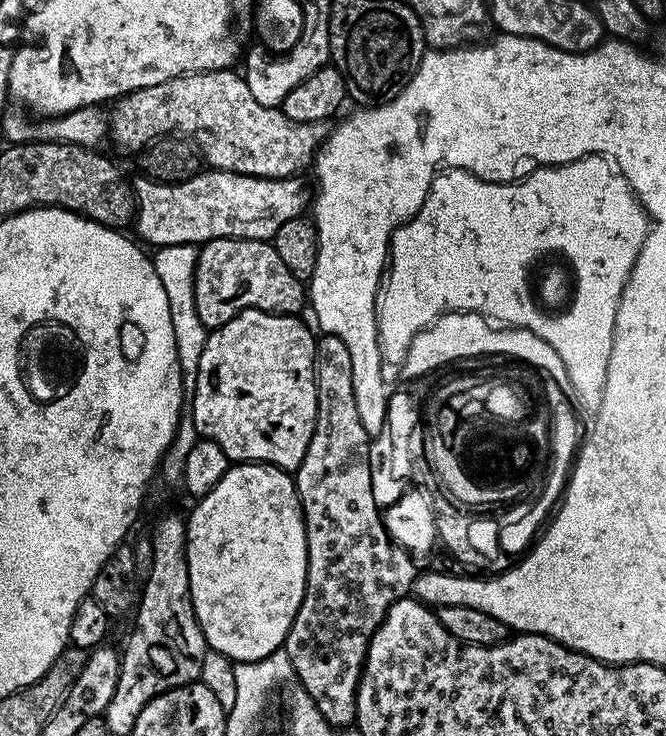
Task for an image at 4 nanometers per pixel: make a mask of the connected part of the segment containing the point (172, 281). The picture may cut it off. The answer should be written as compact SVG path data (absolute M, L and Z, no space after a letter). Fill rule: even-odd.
M179 244L169 248L156 248L154 252L156 273L162 281L162 290L166 290L166 302L170 302L170 326L174 326L174 346L178 350L180 378L188 390L196 387L198 362L202 362L202 350L206 350L209 333L209 329L204 327L202 318L198 318L198 310L194 306L197 251L197 245Z

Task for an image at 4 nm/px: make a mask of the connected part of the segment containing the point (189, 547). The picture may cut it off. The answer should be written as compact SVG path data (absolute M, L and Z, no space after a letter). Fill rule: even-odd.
M236 462L222 474L218 486L210 490L210 494L199 497L195 501L196 509L186 516L186 551L188 554L188 577L190 578L190 598L192 609L200 632L204 635L204 643L220 656L229 656L232 662L241 660L261 660L272 652L281 651L290 626L298 614L298 606L302 606L302 598L306 590L306 570L308 569L308 547L306 546L306 530L304 529L304 513L300 510L300 495L296 492L295 479L285 469L276 468L273 464L257 464L255 462Z

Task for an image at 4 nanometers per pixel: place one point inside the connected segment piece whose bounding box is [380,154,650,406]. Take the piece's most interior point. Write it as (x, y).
(554, 249)

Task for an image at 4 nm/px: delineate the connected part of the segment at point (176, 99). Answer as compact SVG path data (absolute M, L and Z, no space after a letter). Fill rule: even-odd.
M223 68L213 72L195 72L170 82L158 82L158 86L146 86L120 97L111 105L112 116L107 117L110 144L120 152L139 154L152 143L172 133L194 138L203 163L209 169L220 168L224 172L237 172L243 176L257 176L267 180L281 180L287 176L303 173L303 168L313 163L316 153L328 141L328 120L305 120L297 122L286 118L280 108L262 106L254 99L250 86L239 71Z

